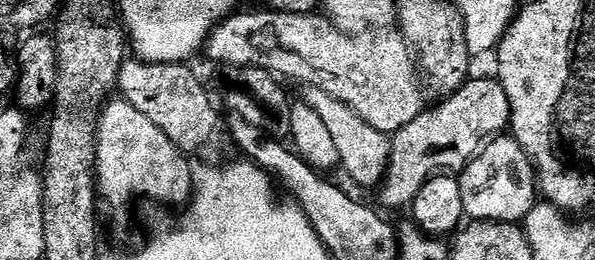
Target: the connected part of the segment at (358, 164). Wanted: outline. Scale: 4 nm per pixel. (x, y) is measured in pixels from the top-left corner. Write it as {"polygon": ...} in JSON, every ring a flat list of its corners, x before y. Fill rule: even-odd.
{"polygon":[[305,87,304,101,311,106,320,120,324,120,329,135,332,136,332,144,336,144,338,153,338,166,358,186,371,186,377,188,382,184,382,178,386,175,388,160,390,159,390,138,364,120,352,108,340,104,328,92,320,88]]}

